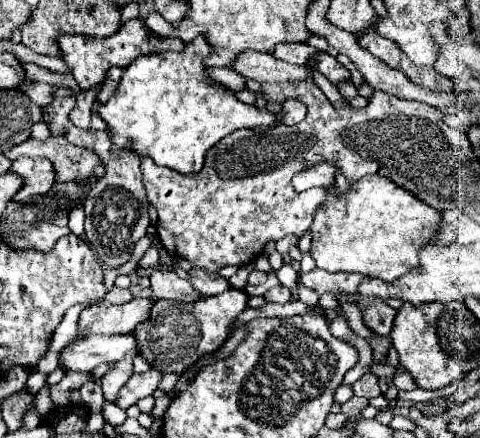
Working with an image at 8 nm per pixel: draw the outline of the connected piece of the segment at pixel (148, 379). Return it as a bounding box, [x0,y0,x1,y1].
[117,368,165,410]

